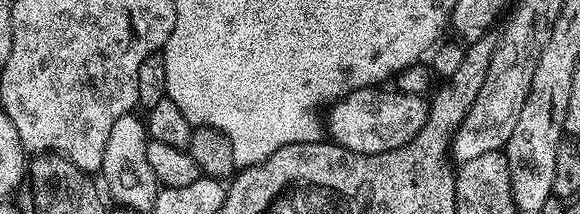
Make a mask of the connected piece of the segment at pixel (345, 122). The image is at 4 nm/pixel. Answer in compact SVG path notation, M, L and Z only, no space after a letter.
M362 87L356 91L350 91L342 99L330 104L331 111L325 115L325 131L332 140L341 144L345 149L353 153L381 153L382 151L392 151L401 145L405 145L414 135L425 125L427 120L428 100L423 95L406 95L394 89L376 89L375 87Z

